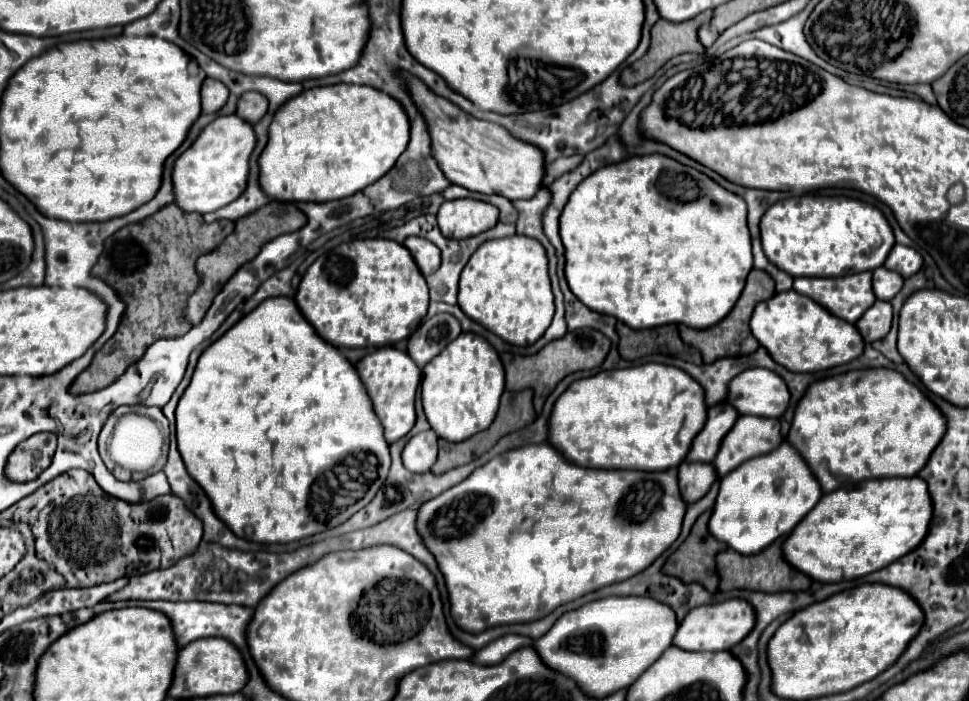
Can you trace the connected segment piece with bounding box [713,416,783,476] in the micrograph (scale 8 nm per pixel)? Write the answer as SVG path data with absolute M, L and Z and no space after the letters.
M741 416L731 432L723 438L713 466L717 468L719 476L725 476L745 460L775 450L781 442L783 434L779 418Z

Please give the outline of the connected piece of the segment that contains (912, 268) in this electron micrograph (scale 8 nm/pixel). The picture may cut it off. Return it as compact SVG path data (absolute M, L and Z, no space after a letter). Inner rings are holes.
M895 244L883 266L899 272L903 278L909 278L921 268L921 264L923 264L923 258L917 250L903 244Z

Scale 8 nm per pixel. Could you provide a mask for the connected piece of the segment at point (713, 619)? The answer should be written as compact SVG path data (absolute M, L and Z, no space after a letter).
M741 598L723 600L717 604L697 606L693 608L685 620L679 624L679 630L675 634L673 644L679 644L683 650L699 652L699 650L731 650L735 644L739 644L757 624L755 608Z

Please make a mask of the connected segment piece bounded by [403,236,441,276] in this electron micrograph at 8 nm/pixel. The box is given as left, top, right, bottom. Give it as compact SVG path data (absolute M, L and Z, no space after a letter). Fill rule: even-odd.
M411 236L403 244L411 252L411 256L415 258L415 262L417 262L417 266L419 266L423 276L429 276L431 272L435 272L439 268L439 264L441 264L441 252L429 240Z

